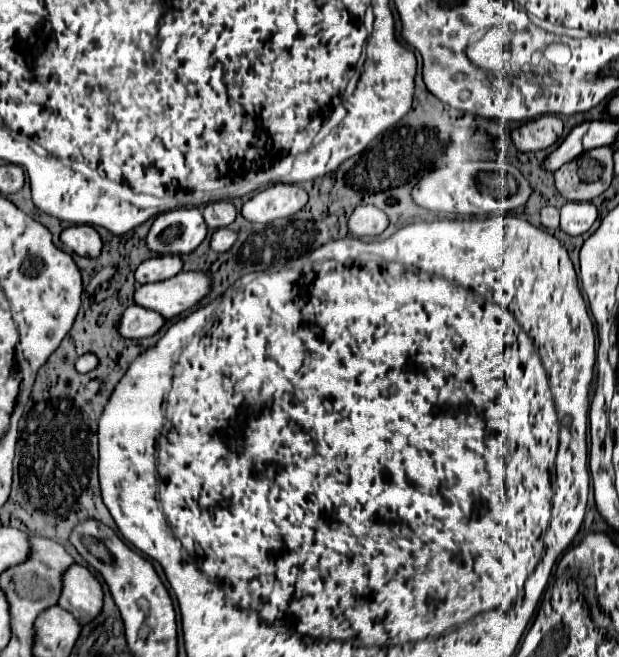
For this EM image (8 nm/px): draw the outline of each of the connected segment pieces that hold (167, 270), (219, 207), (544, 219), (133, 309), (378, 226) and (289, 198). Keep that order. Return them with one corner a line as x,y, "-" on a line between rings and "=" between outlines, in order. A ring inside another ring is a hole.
158,256
144,260
136,268
136,282
138,284
148,284
148,282
158,282
158,280
168,280
176,276
182,270
182,260
178,256
=
210,202
202,208
202,216
206,226
216,230
216,228
224,228
232,224
236,218
236,210
230,202
=
544,206
540,208
540,224
548,230
556,230
558,228
558,210
556,208
550,208
550,206
=
128,306
118,322
118,334
122,338
146,338
156,334
166,320
148,308
142,306
=
356,206
348,218
348,228
354,236
378,236
388,226
388,216
374,206
=
274,184
258,194
254,194
244,206
242,216
250,222
272,222
296,214
306,206
308,194
296,184

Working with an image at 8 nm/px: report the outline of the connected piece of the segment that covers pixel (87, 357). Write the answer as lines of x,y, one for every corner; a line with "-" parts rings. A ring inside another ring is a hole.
82,354
82,356
76,360
76,370
82,372
82,374
86,374
86,372
94,370
96,364
98,364
98,358
96,358
94,354

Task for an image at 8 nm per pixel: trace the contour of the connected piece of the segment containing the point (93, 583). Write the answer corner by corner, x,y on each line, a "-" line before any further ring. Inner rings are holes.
74,564
62,574
58,606
68,610
78,622
90,622
102,610
102,586
86,566

